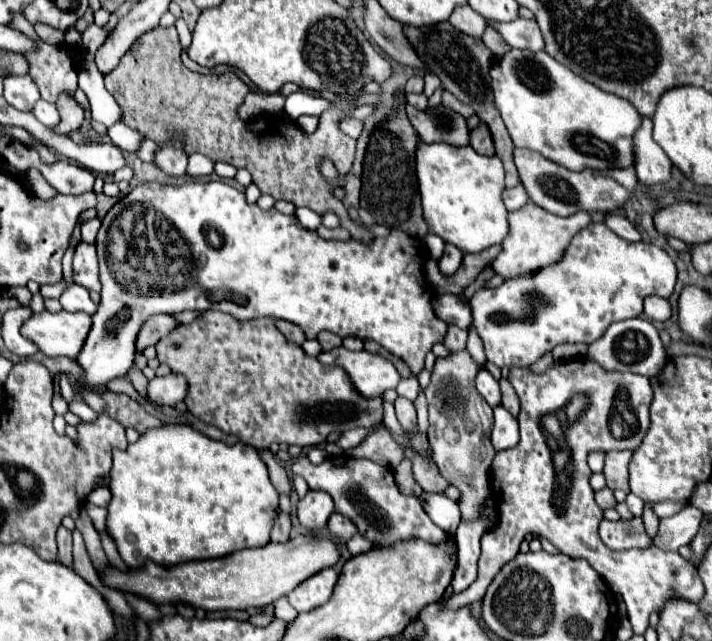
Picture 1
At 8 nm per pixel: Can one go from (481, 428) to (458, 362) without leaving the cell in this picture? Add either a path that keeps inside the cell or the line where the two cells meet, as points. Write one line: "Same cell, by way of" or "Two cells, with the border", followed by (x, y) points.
Same cell, by way of (477, 421)

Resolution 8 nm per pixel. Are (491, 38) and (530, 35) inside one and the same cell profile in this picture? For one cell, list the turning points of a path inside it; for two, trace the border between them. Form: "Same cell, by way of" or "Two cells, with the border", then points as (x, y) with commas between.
Two cells, with the border (490, 23), (492, 26), (494, 26), (494, 28), (497, 28), (497, 31), (503, 36), (503, 39), (505, 39), (505, 41), (512, 48)

